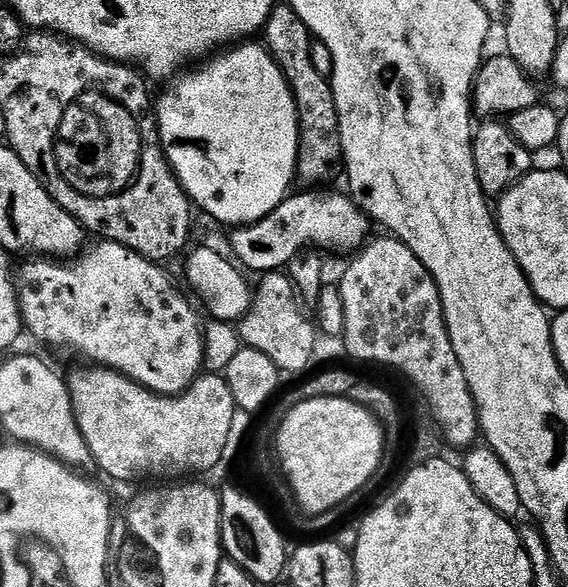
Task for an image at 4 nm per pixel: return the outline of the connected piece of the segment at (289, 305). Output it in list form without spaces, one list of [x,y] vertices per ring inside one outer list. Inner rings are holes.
[[[283,271],[266,272],[259,280],[260,285],[256,284],[254,288],[252,304],[238,324],[241,341],[247,347],[266,354],[281,373],[300,372],[316,352],[317,325],[309,313],[308,316],[304,313],[305,301],[287,274]]]

